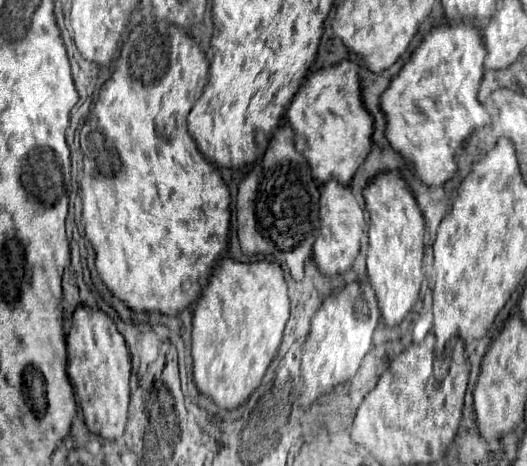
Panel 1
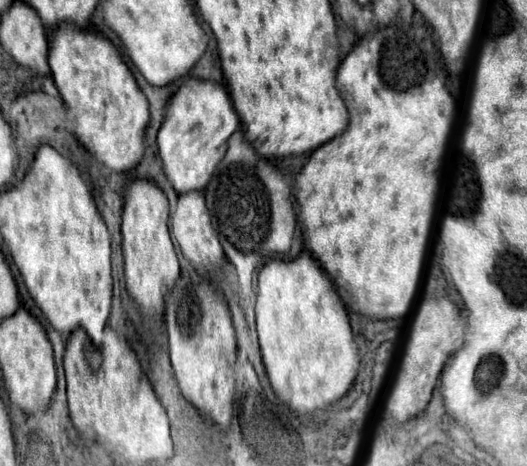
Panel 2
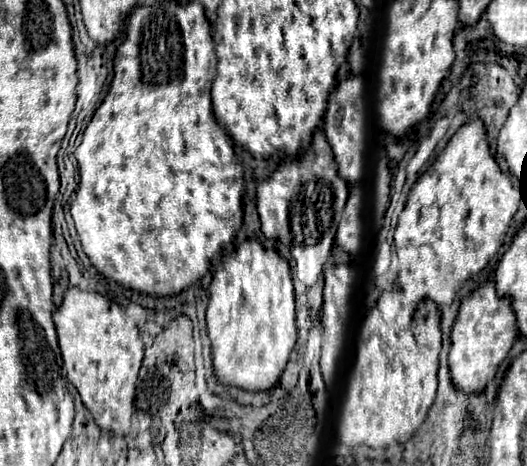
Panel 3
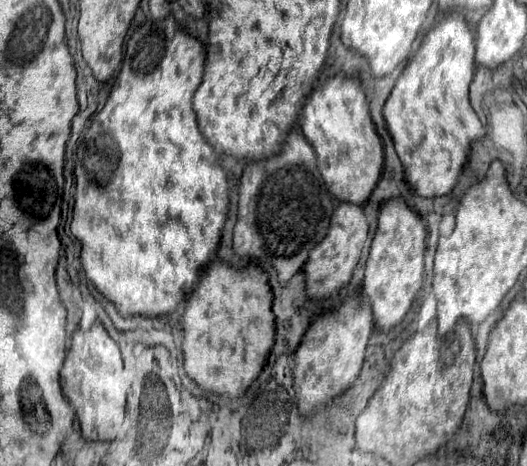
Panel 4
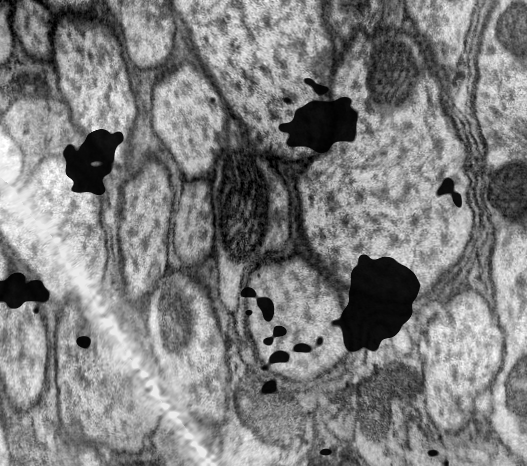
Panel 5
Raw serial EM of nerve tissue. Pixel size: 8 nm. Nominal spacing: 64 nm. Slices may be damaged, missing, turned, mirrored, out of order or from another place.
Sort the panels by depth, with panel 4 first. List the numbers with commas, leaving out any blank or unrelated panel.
4, 1, 2, 5, 3

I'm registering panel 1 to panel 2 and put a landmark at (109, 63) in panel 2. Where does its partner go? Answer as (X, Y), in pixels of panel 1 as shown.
(427, 53)

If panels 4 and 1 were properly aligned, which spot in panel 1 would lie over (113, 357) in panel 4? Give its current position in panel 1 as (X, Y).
(121, 357)

